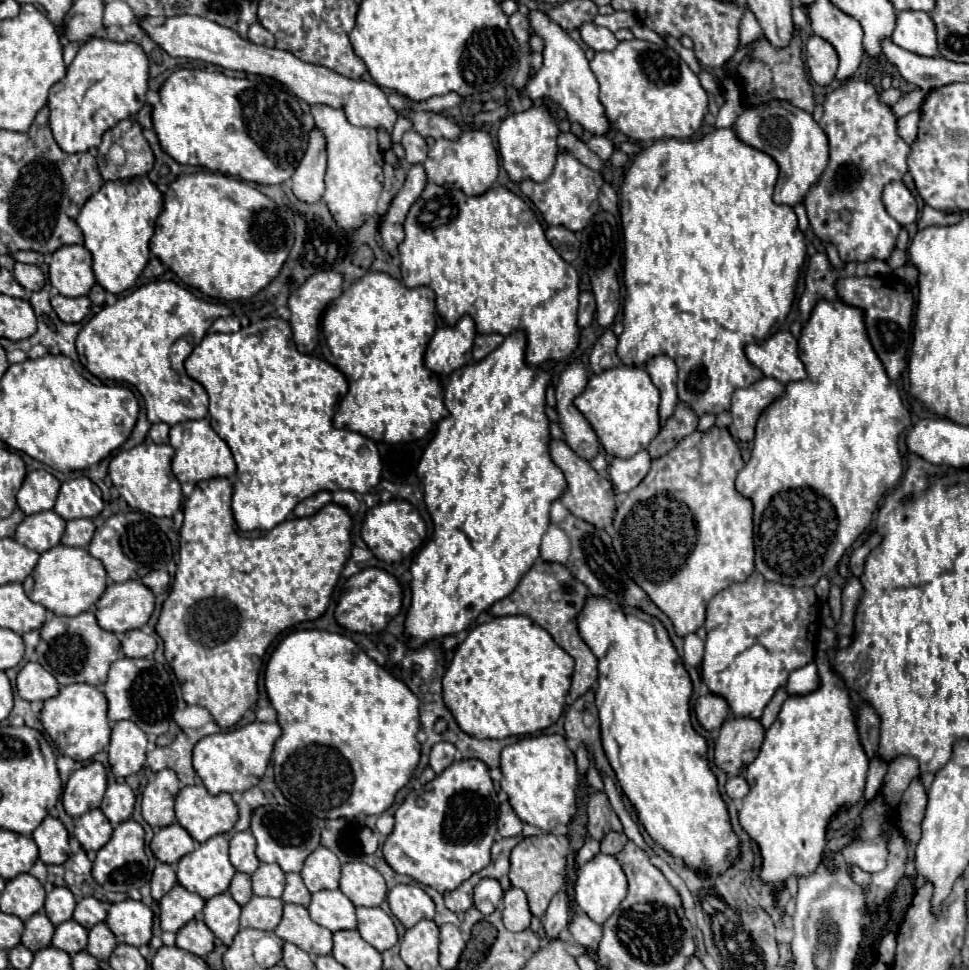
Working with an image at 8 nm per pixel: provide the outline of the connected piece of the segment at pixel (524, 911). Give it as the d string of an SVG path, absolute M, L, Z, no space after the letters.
M509 888L503 896L503 924L511 932L523 932L531 924L531 910L527 896L519 888Z

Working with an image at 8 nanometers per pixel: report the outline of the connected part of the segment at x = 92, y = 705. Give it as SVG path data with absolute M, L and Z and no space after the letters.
M71 684L61 688L61 692L55 698L49 698L43 704L41 722L45 726L45 732L61 750L61 754L73 760L79 760L79 762L89 760L91 756L95 756L97 752L109 746L111 728L107 720L107 700L105 700L105 694L95 686Z

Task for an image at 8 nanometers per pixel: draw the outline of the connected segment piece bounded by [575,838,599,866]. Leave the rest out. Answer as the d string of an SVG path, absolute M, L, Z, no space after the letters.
M587 838L587 842L581 846L581 850L577 852L577 864L579 866L583 866L585 862L589 862L595 854L599 852L599 840L595 840L595 838Z

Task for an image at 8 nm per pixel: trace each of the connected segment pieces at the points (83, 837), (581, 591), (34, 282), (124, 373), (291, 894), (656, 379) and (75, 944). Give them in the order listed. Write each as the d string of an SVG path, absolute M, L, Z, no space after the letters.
M91 810L75 820L75 838L85 850L99 850L109 842L109 836L113 834L113 826L109 820L105 820L105 814L101 810Z
M537 560L533 564L533 568L521 578L517 588L507 598L495 602L489 608L489 612L493 616L521 614L521 616L531 618L535 624L545 628L565 652L569 652L569 656L575 660L575 672L573 672L573 682L571 682L571 690L569 690L569 696L573 700L583 696L597 680L597 658L591 652L591 648L583 642L583 638L579 636L579 630L577 630L577 616L581 614L587 596L589 596L589 590L585 588L585 584L581 584L573 576L573 572L569 572L569 568L565 564Z
M15 262L13 276L29 292L37 292L37 290L41 290L45 286L45 276L43 276L41 268L39 266L33 266L33 264Z
M155 280L149 284L143 284L141 288L133 290L131 294L117 300L113 306L105 306L99 314L95 314L79 332L77 336L77 352L81 364L99 380L125 380L131 386L135 386L145 404L147 404L147 418L149 422L165 422L169 426L175 426L185 420L205 418L207 416L207 392L205 388L187 376L183 364L191 350L203 340L209 326L219 316L233 314L233 308L225 304L213 304L197 298L187 288L169 282L169 280Z
M287 874L287 886L285 886L285 892L283 892L281 900L291 902L291 904L309 906L311 892L305 888L305 884L303 884L299 874Z
M653 356L645 362L645 370L649 372L653 384L661 390L661 406L659 406L659 416L661 416L661 424L665 424L665 420L673 414L675 404L677 404L677 366L675 362L665 356Z
M67 920L55 928L53 946L65 950L67 954L77 954L87 948L87 930L75 920Z

